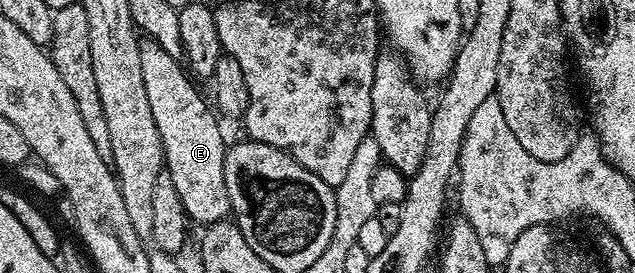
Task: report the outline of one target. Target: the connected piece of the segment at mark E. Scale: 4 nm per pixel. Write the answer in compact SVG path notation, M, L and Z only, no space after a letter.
M148 38L142 39L139 63L143 70L147 102L151 105L151 118L155 118L155 126L165 151L163 168L179 194L179 202L183 202L185 215L194 225L221 223L230 215L230 211L223 174L227 139L221 133L222 121L218 113L211 107L210 101L208 104L201 97L200 90L196 88L198 85L191 79L182 61L167 54L163 46Z

